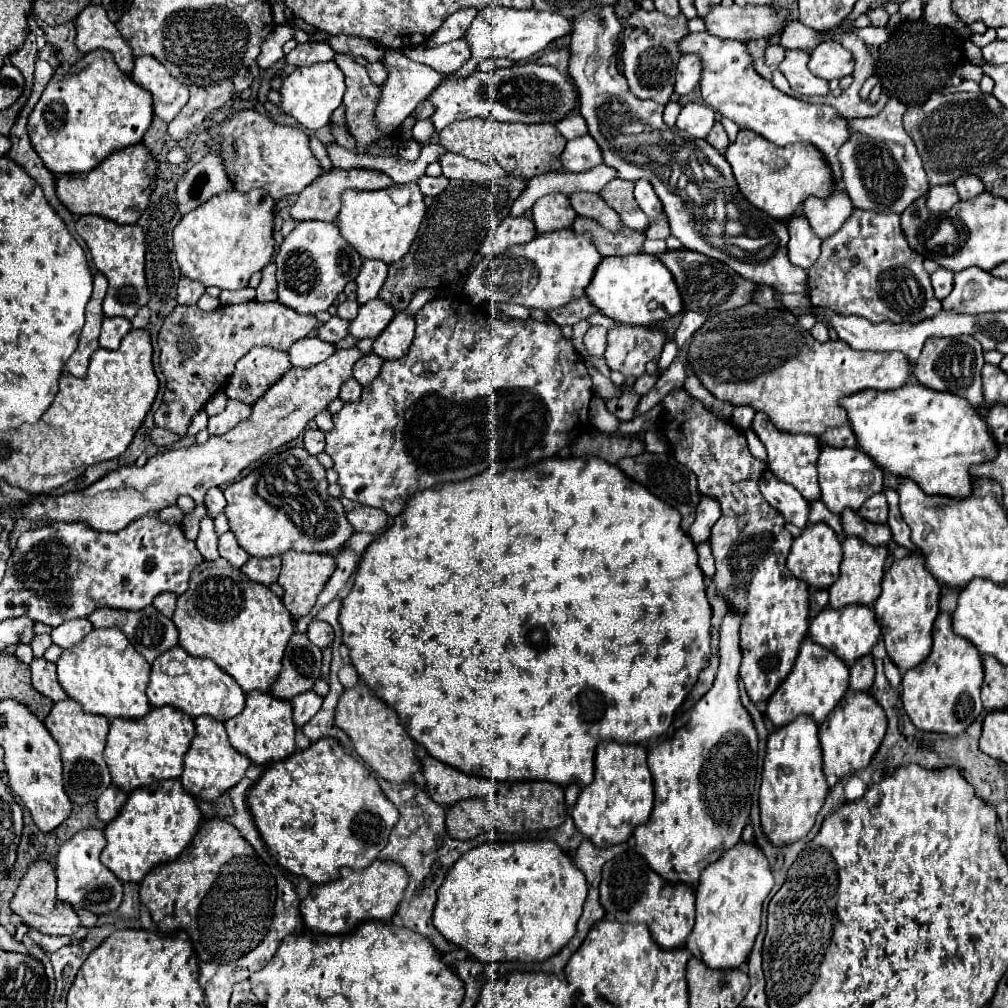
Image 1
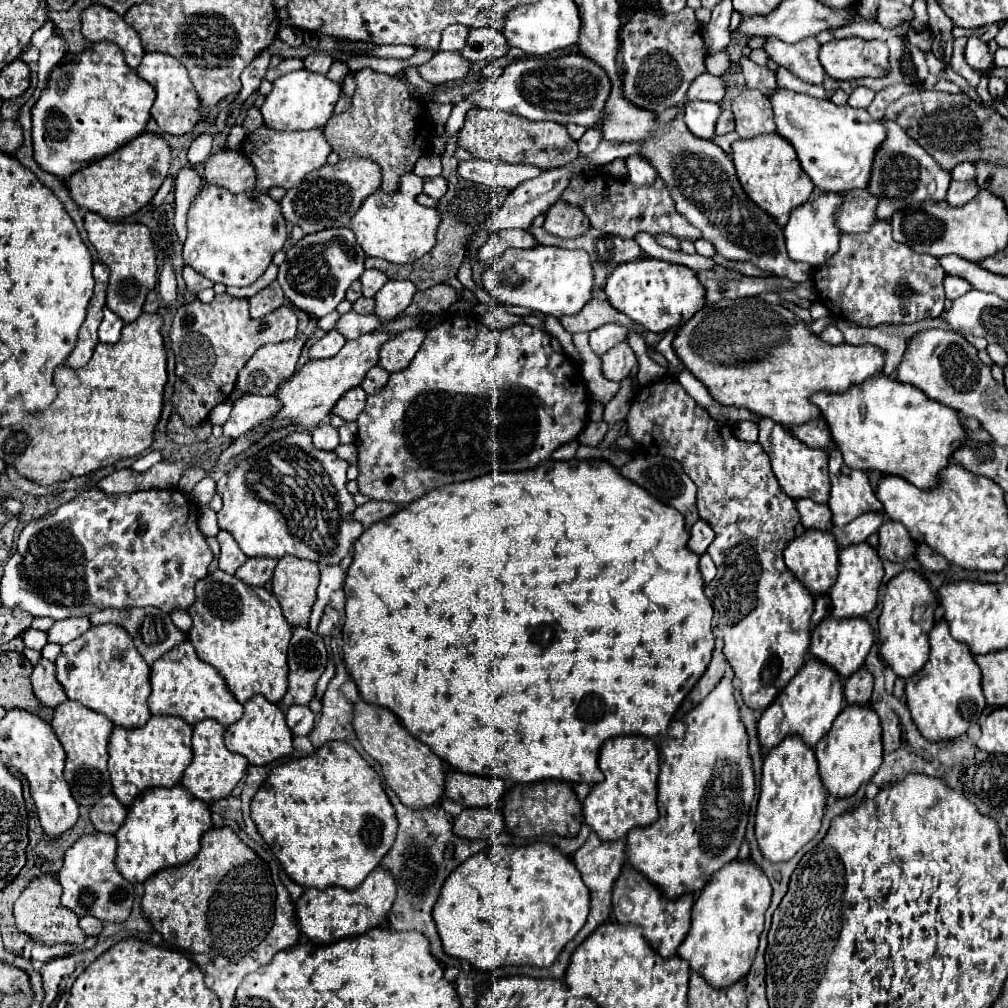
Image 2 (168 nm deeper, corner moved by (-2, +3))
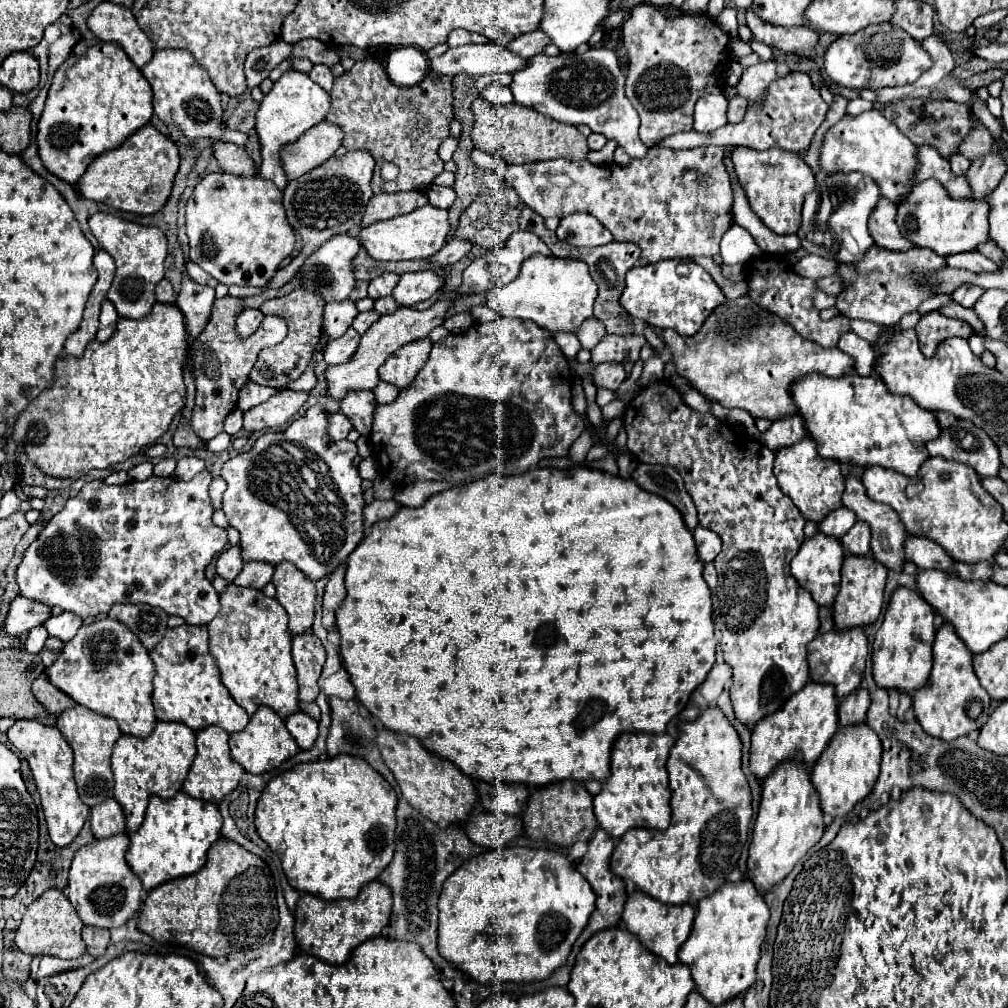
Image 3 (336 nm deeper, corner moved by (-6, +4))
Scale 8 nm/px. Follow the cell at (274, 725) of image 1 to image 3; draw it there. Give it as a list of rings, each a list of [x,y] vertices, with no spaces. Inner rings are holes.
[[[259,707],[255,715],[251,715],[247,727],[241,733],[231,733],[229,747],[231,757],[249,773],[267,773],[299,751],[295,739],[285,727],[285,721],[269,707]]]

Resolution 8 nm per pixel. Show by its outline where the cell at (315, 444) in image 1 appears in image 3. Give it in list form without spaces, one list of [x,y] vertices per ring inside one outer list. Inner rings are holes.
[[[341,413],[329,415],[329,429],[327,429],[327,431],[329,431],[329,437],[331,437],[333,441],[345,439],[351,427],[353,427],[353,425],[349,423],[349,419],[347,419],[345,415],[341,415]]]

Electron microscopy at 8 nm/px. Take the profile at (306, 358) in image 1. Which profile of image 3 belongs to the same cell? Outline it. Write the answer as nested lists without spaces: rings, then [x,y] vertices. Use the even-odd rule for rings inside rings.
[[[349,327],[347,333],[335,341],[329,341],[323,349],[323,357],[327,361],[327,365],[335,365],[335,363],[345,363],[351,359],[351,355],[355,353],[357,345],[359,345],[359,333]]]

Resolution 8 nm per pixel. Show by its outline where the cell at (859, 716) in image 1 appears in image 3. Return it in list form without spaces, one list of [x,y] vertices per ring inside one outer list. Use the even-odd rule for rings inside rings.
[[[859,723],[851,725],[851,729],[839,729],[811,771],[811,781],[821,797],[821,809],[831,817],[843,817],[865,799],[877,781],[881,755],[883,745],[869,725]]]

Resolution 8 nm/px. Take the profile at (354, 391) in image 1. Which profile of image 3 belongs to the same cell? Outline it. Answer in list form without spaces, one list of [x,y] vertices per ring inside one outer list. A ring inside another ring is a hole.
[[[351,391],[347,393],[345,399],[339,401],[339,413],[351,419],[353,427],[361,435],[371,433],[371,421],[373,421],[373,411],[377,407],[373,391]]]

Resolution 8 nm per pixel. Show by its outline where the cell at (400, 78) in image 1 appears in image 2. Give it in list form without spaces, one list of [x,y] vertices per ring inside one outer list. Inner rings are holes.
[[[437,52],[429,62],[421,64],[417,70],[423,80],[433,84],[445,84],[467,78],[473,70],[473,62],[467,62],[459,52]]]

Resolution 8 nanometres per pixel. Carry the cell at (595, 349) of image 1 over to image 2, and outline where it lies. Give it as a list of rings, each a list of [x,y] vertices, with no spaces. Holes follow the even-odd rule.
[[[605,324],[599,330],[593,330],[589,334],[591,350],[597,356],[605,354],[607,350],[611,350],[615,344],[621,344],[621,342],[627,342],[627,328],[623,328],[619,324]]]

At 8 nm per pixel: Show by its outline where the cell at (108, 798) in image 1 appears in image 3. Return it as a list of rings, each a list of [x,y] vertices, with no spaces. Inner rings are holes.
[[[107,799],[91,809],[91,829],[97,839],[111,837],[115,833],[125,833],[125,813],[115,799]]]

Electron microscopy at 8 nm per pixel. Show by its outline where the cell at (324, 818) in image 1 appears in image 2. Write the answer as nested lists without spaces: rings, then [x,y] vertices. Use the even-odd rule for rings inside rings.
[[[331,742],[331,748],[323,746],[311,756],[273,768],[263,788],[251,800],[251,818],[261,838],[283,864],[287,876],[301,886],[313,888],[359,888],[389,852],[397,834],[395,808],[381,786],[379,774],[347,742]]]

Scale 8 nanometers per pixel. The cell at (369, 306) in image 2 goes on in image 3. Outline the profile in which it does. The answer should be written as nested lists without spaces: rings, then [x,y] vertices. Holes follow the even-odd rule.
[[[379,297],[379,299],[375,299],[375,307],[373,309],[383,315],[383,313],[393,313],[397,307],[399,305],[395,303],[393,297]]]

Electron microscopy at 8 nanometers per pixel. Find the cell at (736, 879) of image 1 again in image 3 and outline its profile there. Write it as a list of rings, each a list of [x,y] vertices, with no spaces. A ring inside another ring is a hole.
[[[751,879],[739,883],[725,881],[723,889],[717,889],[711,897],[699,901],[695,925],[679,949],[679,961],[689,965],[697,991],[703,993],[709,1003],[721,1005],[727,999],[745,993],[755,981],[755,967],[761,943],[765,941],[767,921],[769,907]]]

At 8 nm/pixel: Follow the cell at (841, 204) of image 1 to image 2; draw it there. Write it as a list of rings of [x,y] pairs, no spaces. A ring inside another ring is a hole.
[[[851,190],[845,194],[847,202],[843,204],[843,210],[839,210],[839,228],[847,234],[869,232],[871,226],[879,220],[877,218],[879,200],[867,190]]]

